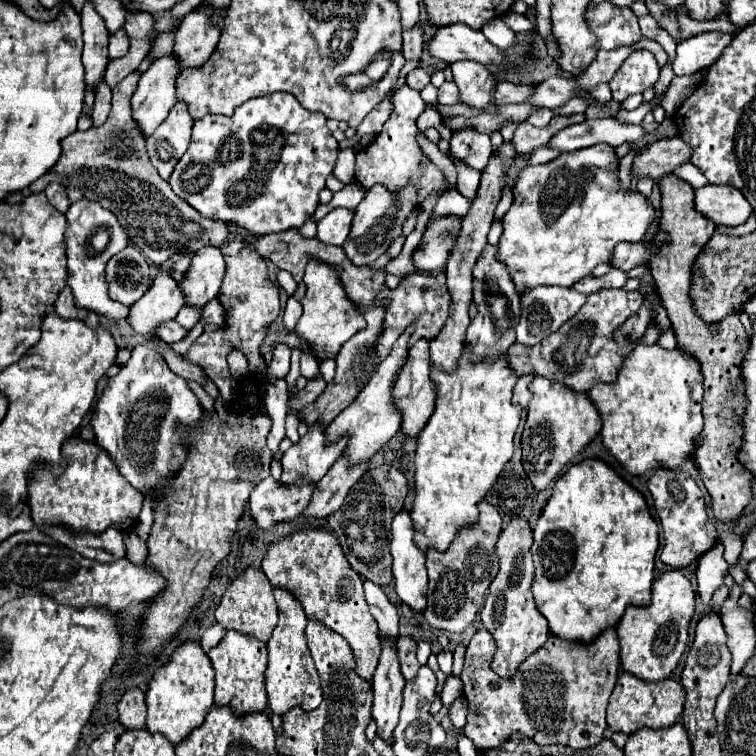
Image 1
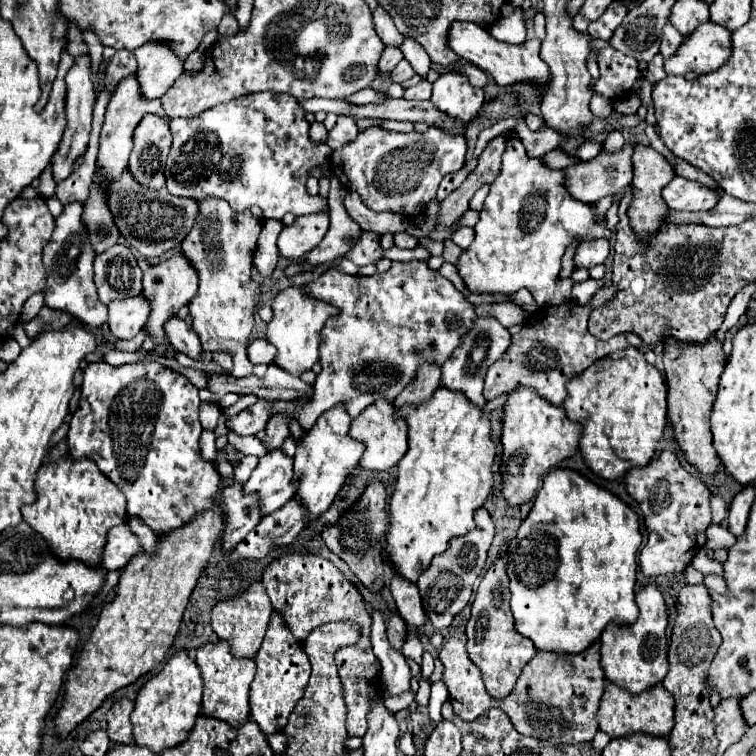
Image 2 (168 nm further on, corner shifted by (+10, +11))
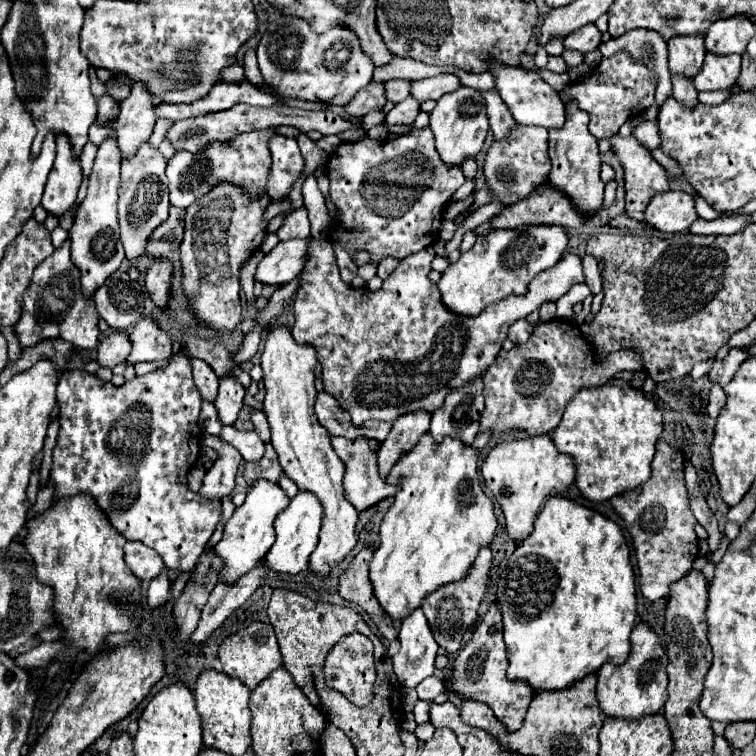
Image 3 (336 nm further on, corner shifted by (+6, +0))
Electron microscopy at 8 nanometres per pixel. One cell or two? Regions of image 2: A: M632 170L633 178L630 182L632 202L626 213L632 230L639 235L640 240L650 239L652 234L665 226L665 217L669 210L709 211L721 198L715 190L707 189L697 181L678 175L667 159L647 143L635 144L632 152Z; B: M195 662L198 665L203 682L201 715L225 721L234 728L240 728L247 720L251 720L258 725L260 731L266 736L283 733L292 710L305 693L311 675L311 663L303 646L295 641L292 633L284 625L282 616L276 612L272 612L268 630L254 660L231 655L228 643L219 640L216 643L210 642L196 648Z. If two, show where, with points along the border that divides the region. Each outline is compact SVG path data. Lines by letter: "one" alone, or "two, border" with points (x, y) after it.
A: two, border (678, 175), (660, 192), (663, 202), (669, 209)
B: two, border (254, 660), (256, 670), (249, 684), (248, 692), (249, 719)

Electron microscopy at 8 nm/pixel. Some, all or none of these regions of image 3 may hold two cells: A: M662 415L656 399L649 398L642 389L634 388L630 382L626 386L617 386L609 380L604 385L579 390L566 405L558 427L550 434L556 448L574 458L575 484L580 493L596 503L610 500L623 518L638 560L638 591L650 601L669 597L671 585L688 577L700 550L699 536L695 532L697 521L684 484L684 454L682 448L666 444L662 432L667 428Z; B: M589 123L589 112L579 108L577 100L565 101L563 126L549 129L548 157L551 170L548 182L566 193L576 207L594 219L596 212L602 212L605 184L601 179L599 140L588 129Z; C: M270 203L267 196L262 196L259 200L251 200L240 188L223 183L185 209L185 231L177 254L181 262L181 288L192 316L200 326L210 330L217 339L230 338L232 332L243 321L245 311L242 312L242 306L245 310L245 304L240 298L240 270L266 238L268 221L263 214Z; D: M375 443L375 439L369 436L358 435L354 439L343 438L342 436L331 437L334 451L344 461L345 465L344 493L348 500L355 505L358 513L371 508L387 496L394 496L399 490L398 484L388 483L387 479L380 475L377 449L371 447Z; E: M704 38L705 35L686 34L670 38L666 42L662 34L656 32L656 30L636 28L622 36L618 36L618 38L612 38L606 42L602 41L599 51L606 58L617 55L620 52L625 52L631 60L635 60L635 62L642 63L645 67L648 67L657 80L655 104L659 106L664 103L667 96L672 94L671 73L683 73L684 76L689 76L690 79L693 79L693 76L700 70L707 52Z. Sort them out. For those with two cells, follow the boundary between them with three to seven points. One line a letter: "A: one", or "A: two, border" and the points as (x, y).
A: two, border (663, 438), (655, 444), (648, 478), (636, 487), (628, 488), (616, 494), (610, 500)
B: one
C: one
D: one
E: two, border (668, 42), (666, 45), (668, 51), (667, 64), (671, 72)

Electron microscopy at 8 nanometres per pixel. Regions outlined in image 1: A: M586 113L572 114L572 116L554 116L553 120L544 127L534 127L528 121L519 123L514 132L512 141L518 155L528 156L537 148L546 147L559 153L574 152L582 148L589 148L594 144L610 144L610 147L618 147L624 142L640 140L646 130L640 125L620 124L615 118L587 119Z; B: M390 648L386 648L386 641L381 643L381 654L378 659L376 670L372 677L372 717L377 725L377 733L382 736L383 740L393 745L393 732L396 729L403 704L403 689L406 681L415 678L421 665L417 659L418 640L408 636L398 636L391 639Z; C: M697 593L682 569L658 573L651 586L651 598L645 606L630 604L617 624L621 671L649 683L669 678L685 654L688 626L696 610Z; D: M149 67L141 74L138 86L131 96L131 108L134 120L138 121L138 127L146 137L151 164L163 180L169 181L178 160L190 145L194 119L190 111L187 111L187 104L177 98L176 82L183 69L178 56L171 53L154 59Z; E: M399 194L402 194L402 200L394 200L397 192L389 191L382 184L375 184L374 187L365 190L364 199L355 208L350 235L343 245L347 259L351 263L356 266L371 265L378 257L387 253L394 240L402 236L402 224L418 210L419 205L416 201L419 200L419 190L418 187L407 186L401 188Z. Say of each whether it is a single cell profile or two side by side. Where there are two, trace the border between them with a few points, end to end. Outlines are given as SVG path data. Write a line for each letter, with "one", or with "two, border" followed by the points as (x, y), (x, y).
A: two, border (587, 119), (560, 129), (545, 144), (546, 146)
B: two, border (397, 637), (396, 652), (398, 666), (405, 681)
C: one
D: two, border (177, 100), (166, 117), (146, 137)
E: one

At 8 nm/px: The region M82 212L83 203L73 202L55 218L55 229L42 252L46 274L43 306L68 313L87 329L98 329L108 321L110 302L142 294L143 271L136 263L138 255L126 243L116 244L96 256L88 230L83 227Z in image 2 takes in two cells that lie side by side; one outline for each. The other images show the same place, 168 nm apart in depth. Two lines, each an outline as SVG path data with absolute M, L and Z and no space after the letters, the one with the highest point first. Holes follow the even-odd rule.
M73 202L65 206L60 216L55 218L55 229L42 252L46 274L43 306L68 313L76 322L87 326L87 329L98 329L108 321L108 306L97 295L93 273L96 254L88 230L83 227L82 212L83 203Z
M119 243L95 257L93 264L94 283L98 298L104 305L116 300L139 297L142 294L142 269L137 265L138 255L126 243Z

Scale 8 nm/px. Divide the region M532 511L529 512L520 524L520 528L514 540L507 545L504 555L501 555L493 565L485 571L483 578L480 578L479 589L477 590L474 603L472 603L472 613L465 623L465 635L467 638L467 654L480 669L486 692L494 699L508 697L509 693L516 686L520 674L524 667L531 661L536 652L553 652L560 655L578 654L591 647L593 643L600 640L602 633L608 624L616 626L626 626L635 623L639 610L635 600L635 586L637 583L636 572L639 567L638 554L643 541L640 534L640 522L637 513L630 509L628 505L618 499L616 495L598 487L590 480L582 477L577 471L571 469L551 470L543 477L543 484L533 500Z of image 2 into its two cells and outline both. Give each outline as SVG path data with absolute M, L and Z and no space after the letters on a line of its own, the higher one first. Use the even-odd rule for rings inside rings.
M555 468L548 472L533 502L532 511L504 552L515 630L532 640L537 652L582 653L600 640L608 624L632 625L638 618L634 587L643 541L639 518L616 495L571 469Z
M501 555L485 572L471 605L472 613L464 625L467 654L476 668L480 669L486 692L494 699L502 699L512 693L518 677L523 673L525 665L533 659L537 649L532 640L515 630L505 556Z

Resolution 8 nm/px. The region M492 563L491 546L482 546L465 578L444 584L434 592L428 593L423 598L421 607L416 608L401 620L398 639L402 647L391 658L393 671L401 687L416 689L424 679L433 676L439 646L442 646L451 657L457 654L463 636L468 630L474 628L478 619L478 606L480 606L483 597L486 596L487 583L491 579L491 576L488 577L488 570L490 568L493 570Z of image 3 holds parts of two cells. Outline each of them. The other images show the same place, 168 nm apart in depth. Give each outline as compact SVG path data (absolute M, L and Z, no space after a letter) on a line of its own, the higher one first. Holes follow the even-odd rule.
M482 546L465 578L444 584L423 598L421 607L430 625L432 635L434 635L438 645L442 646L451 657L454 657L459 651L465 633L474 628L476 624L478 606L480 606L483 597L486 596L487 583L491 579L491 576L488 577L488 570L490 568L493 570L492 563L491 546Z
M422 607L413 610L401 622L398 639L402 647L391 658L393 671L401 687L416 689L424 679L433 676L439 645Z

